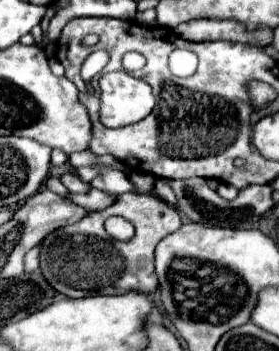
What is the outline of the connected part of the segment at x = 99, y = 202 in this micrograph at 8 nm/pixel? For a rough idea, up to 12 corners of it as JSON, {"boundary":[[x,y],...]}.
{"boundary":[[90,189],[70,195],[72,203],[86,203],[88,211],[102,211],[116,199],[106,191]]}

